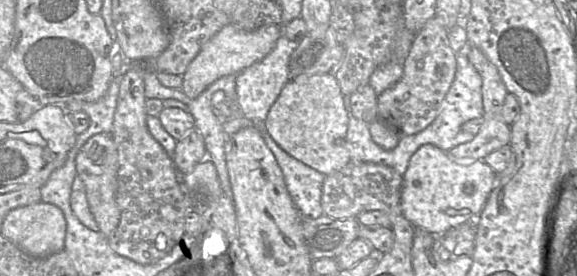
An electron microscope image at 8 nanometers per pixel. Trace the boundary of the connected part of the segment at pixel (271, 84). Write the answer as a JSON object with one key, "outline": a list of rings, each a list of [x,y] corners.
{"outline":[[[281,35],[272,51],[262,60],[247,67],[237,74],[236,94],[237,101],[242,108],[243,117],[254,123],[263,124],[268,112],[278,99],[283,87],[289,82],[288,62],[298,42]]]}

